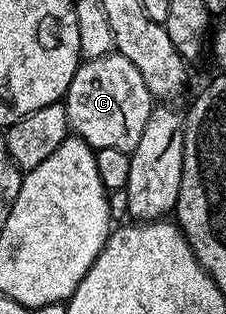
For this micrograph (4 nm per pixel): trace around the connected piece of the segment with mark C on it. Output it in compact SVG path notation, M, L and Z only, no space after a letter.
M110 52L82 61L78 65L63 103L69 121L68 129L76 137L82 138L88 146L93 147L94 151L119 148L131 152L135 144L139 144L143 128L147 128L147 120L153 111L155 99L147 84L143 84L139 68L135 68L135 64L127 60L127 56Z

